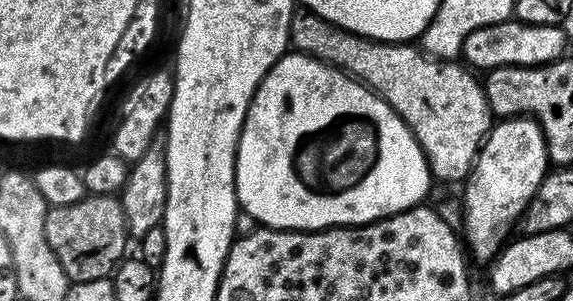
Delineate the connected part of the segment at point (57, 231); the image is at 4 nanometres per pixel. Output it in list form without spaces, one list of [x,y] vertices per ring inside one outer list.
[[[83,195],[71,205],[47,208],[44,235],[48,239],[48,247],[52,247],[52,255],[56,255],[71,282],[110,277],[127,252],[128,230],[122,202],[114,195]]]

